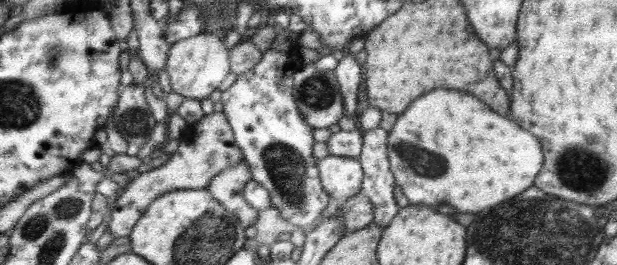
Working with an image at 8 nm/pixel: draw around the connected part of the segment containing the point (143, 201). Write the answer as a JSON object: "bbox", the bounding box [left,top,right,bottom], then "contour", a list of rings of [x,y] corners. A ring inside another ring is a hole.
{"bbox":[105,113,245,238],"contour":[[[222,113],[205,115],[201,122],[192,125],[190,130],[189,139],[181,143],[178,151],[165,165],[143,172],[130,182],[127,190],[117,198],[113,206],[110,213],[111,222],[105,234],[112,234],[115,238],[131,236],[149,207],[162,195],[169,191],[203,189],[215,175],[244,161],[245,157],[234,139],[230,123]]]}

